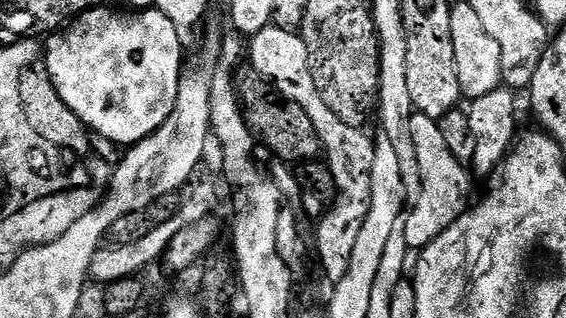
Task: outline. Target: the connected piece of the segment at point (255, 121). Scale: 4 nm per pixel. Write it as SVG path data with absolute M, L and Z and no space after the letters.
M242 66L235 72L234 93L238 95L238 105L242 108L246 127L261 147L263 144L272 155L278 156L274 158L282 162L309 162L319 159L318 151L323 151L324 140L321 140L323 137L316 130L312 118L304 114L300 105L280 94L253 66Z

